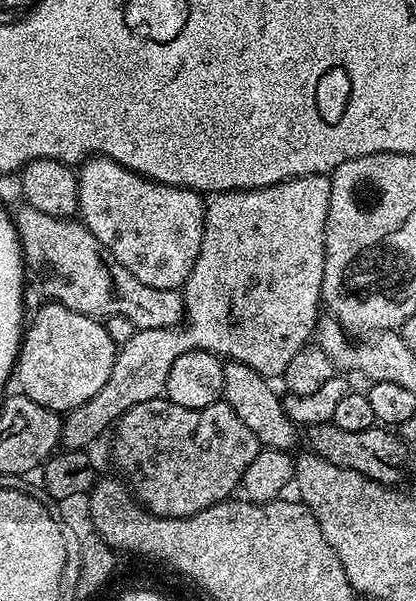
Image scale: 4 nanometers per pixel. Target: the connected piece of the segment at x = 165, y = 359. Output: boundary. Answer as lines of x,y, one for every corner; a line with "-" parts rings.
325,174
296,176
290,180
284,180
278,184
263,186
262,188
218,192
210,195
205,205
205,225
203,226
203,242
199,246
199,258
195,258
191,274
183,285
183,295
185,297
184,319
187,322
175,328
160,328
159,330
147,330
146,332
139,330
127,343
120,345
117,350
117,357
113,363
113,369
111,370
111,378
107,378
107,382
103,382
103,390
99,390
99,394
95,394
95,398
91,398
83,406
73,409
72,412
64,417
61,426
61,444
66,449
88,449
90,447
88,444
95,443
97,436
103,435
105,431
108,433
116,425
117,421
120,420
121,415
127,410
131,410
131,406
139,406
139,402
147,402
148,400
164,397
167,374
171,370
172,364
175,363
175,358
179,358
179,354
184,352
212,352
214,356
224,358
226,361
238,360
240,364
251,366
251,370
255,370
266,378
274,378
273,376
277,376
277,378
284,377
287,370
287,362
291,362
291,358
295,358
295,354
299,354
299,350
310,343
312,336
309,335
312,332
314,335
315,327
319,322
317,307
320,309
323,304
321,283
323,282
323,266
325,265
327,206
330,202
331,182
329,181
329,176

